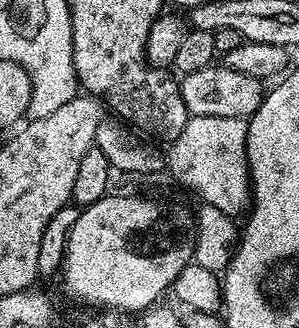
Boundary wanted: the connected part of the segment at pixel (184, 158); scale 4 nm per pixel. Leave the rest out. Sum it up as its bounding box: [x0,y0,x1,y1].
[166,116,252,217]

